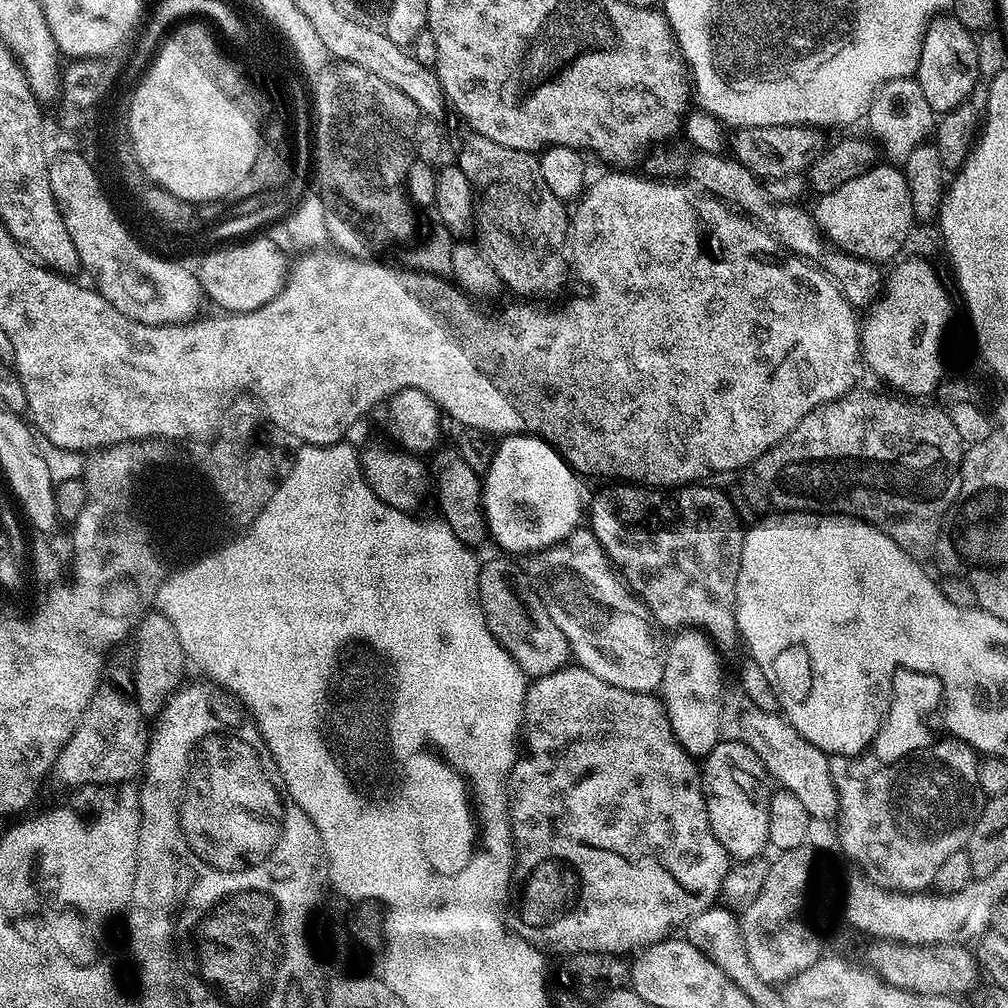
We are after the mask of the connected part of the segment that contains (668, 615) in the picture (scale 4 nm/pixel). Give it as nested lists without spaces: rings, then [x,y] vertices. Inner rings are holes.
[[[616,482],[613,488],[604,488],[593,500],[590,500],[590,516],[592,512],[592,524],[590,530],[598,538],[598,542],[604,547],[604,553],[612,561],[612,567],[620,573],[625,584],[640,597],[640,601],[648,608],[653,621],[657,625],[680,624],[676,626],[697,626],[702,629],[717,645],[737,643],[738,633],[736,630],[736,583],[738,582],[738,566],[742,562],[742,542],[744,541],[745,529],[740,528],[740,520],[736,517],[736,508],[728,501],[724,492],[716,488],[707,488],[704,482],[686,484],[678,488],[662,489],[641,486],[631,482]]]

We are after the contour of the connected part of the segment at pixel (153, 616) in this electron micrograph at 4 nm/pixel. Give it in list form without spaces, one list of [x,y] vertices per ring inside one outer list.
[[[149,611],[141,620],[134,633],[135,640],[136,669],[132,672],[132,684],[136,687],[134,699],[142,715],[146,718],[155,718],[160,715],[173,692],[185,683],[186,657],[182,650],[182,642],[178,642],[178,634],[174,630],[174,625],[170,623],[170,618],[166,618],[158,611]]]

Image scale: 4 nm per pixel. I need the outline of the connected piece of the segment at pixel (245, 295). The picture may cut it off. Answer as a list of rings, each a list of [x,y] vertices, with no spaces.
[[[262,235],[229,243],[229,248],[216,248],[201,262],[198,267],[201,289],[209,301],[213,300],[220,307],[217,309],[228,314],[253,312],[266,306],[266,302],[273,300],[284,289],[290,260],[284,257],[283,250],[274,241]]]

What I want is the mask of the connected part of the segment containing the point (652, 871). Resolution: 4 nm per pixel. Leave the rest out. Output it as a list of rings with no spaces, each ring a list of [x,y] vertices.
[[[565,666],[545,676],[537,676],[529,683],[528,691],[524,694],[523,730],[523,754],[517,755],[506,781],[508,818],[512,827],[514,844],[548,844],[544,852],[560,852],[560,856],[572,856],[572,860],[580,864],[580,872],[584,872],[584,900],[580,900],[580,912],[572,912],[572,916],[564,920],[564,924],[556,924],[556,928],[552,928],[550,946],[547,949],[549,953],[632,954],[675,933],[672,931],[676,927],[677,931],[687,924],[690,918],[702,914],[717,903],[722,878],[726,878],[730,867],[730,857],[722,846],[722,842],[714,838],[714,830],[710,830],[710,818],[704,801],[704,786],[700,782],[701,769],[692,753],[687,752],[684,746],[676,741],[676,730],[670,726],[667,707],[659,695],[624,690],[622,686],[614,686],[598,678],[598,674],[590,674],[590,670],[579,666]]]

